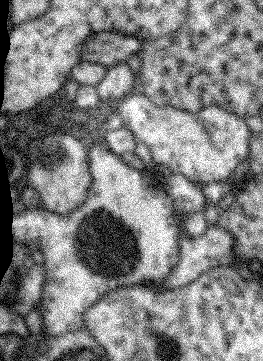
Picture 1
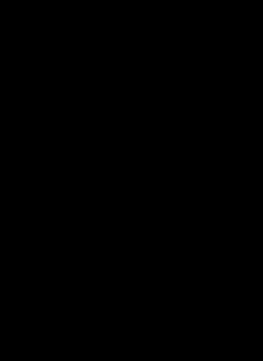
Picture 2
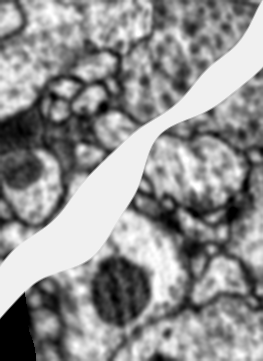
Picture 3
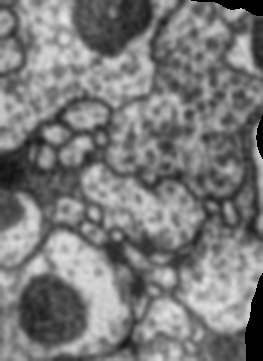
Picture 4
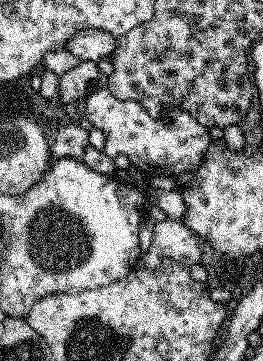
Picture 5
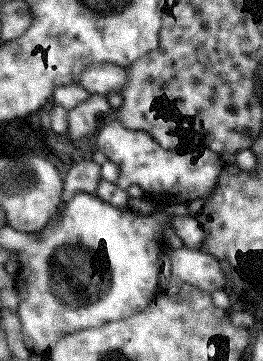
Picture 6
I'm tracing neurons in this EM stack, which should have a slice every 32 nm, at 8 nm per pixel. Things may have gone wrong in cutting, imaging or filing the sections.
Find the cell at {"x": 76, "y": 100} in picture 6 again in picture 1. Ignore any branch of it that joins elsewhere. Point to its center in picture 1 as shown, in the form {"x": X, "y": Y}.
{"x": 83, "y": 74}

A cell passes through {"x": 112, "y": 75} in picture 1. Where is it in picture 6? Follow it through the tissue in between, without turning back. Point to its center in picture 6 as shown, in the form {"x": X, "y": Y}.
{"x": 84, "y": 120}

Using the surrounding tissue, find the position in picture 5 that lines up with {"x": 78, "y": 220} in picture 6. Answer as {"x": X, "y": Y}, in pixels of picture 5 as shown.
{"x": 62, "y": 186}

